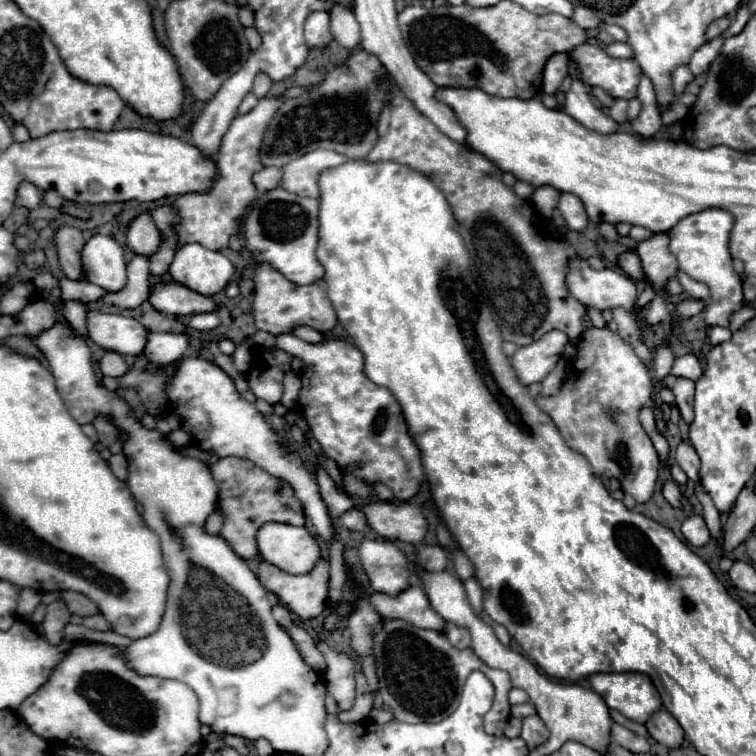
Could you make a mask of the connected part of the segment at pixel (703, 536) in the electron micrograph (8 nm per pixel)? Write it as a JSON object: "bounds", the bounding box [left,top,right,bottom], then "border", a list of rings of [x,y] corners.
{"bounds":[681,515,711,547],"border":[[[691,515],[691,517],[687,517],[687,519],[683,521],[683,525],[681,525],[681,533],[683,533],[683,537],[687,539],[687,543],[693,545],[693,547],[703,547],[703,545],[707,545],[709,539],[711,539],[709,529],[707,529],[707,525],[705,525],[705,521],[703,521],[701,515]]]}

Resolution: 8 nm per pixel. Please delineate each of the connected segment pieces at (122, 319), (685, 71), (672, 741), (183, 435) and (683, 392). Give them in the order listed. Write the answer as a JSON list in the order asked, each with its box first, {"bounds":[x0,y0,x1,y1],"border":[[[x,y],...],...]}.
[{"bounds":[87,311,147,355],"border":[[[87,311],[87,331],[89,337],[107,351],[117,351],[121,355],[139,355],[147,343],[147,329],[131,317]]]},{"bounds":[673,65,693,95],"border":[[[681,65],[681,67],[677,67],[677,69],[673,71],[673,89],[675,89],[675,93],[677,93],[677,95],[681,95],[681,93],[683,93],[685,85],[687,85],[689,81],[693,81],[693,75],[691,75],[689,67]]]},{"bounds":[647,709,685,749],"border":[[[661,709],[657,711],[649,723],[647,729],[651,733],[651,737],[655,741],[659,741],[661,745],[665,745],[667,749],[679,749],[685,741],[685,733],[681,731],[681,725],[677,723],[677,719],[673,719],[673,715],[669,715],[669,711]]]},{"bounds":[167,429,193,447],"border":[[[175,429],[175,431],[171,431],[169,435],[167,435],[167,439],[175,445],[175,447],[185,447],[185,445],[189,445],[191,441],[193,441],[193,435],[191,433],[187,433],[185,429]]]},{"bounds":[661,377,695,423],"border":[[[667,377],[661,383],[675,393],[675,401],[677,401],[683,421],[691,423],[693,421],[693,387],[695,387],[695,383],[689,379],[677,379],[677,377]]]}]

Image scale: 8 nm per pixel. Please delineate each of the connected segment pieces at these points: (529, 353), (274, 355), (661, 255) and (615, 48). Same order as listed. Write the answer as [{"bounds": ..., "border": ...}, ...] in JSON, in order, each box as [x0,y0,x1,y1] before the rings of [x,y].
[{"bounds":[511,331,569,385],"border":[[[549,331],[545,339],[537,343],[519,347],[511,357],[511,365],[523,385],[539,383],[555,367],[557,359],[563,355],[563,347],[569,337],[561,331]]]},{"bounds":[247,349,291,405],"border":[[[279,349],[263,351],[263,357],[269,359],[267,363],[273,363],[273,365],[267,365],[269,369],[255,369],[255,373],[251,373],[247,377],[247,383],[257,399],[263,399],[269,405],[275,405],[281,401],[283,375],[285,375],[285,371],[289,371],[291,357]]]},{"bounds":[635,233,679,287],"border":[[[655,233],[651,239],[647,239],[635,247],[635,253],[641,259],[645,277],[657,287],[665,287],[665,281],[669,277],[673,277],[679,267],[677,259],[673,259],[673,255],[669,255],[667,243],[669,243],[669,239],[665,239],[665,233]]]},{"bounds":[605,41,633,59],"border":[[[613,41],[611,45],[607,45],[605,51],[609,51],[609,55],[613,55],[613,57],[625,57],[625,59],[633,57],[631,47],[627,43],[619,43],[619,41]]]}]

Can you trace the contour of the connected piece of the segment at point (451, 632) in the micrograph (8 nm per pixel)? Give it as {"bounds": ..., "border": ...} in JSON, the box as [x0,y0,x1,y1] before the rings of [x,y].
{"bounds":[443,623,471,649],"border":[[[445,623],[443,633],[447,635],[447,639],[449,639],[449,643],[453,647],[457,647],[457,649],[467,649],[469,647],[469,641],[471,641],[469,631],[465,631],[465,629],[461,629],[461,627],[453,625],[453,623]]]}

